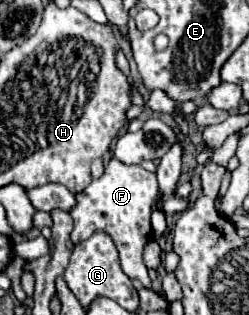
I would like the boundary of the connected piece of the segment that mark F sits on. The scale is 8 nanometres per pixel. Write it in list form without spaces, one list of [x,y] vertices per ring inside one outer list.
[[[112,159],[106,165],[104,175],[100,179],[94,179],[82,193],[76,195],[78,205],[70,211],[74,219],[74,229],[70,233],[72,243],[78,245],[98,229],[106,231],[120,251],[120,263],[124,273],[130,279],[138,279],[146,289],[152,289],[148,269],[142,261],[142,249],[148,243],[148,239],[152,239],[150,215],[156,201],[156,193],[156,173],[150,173],[140,165],[122,165],[118,159]]]

